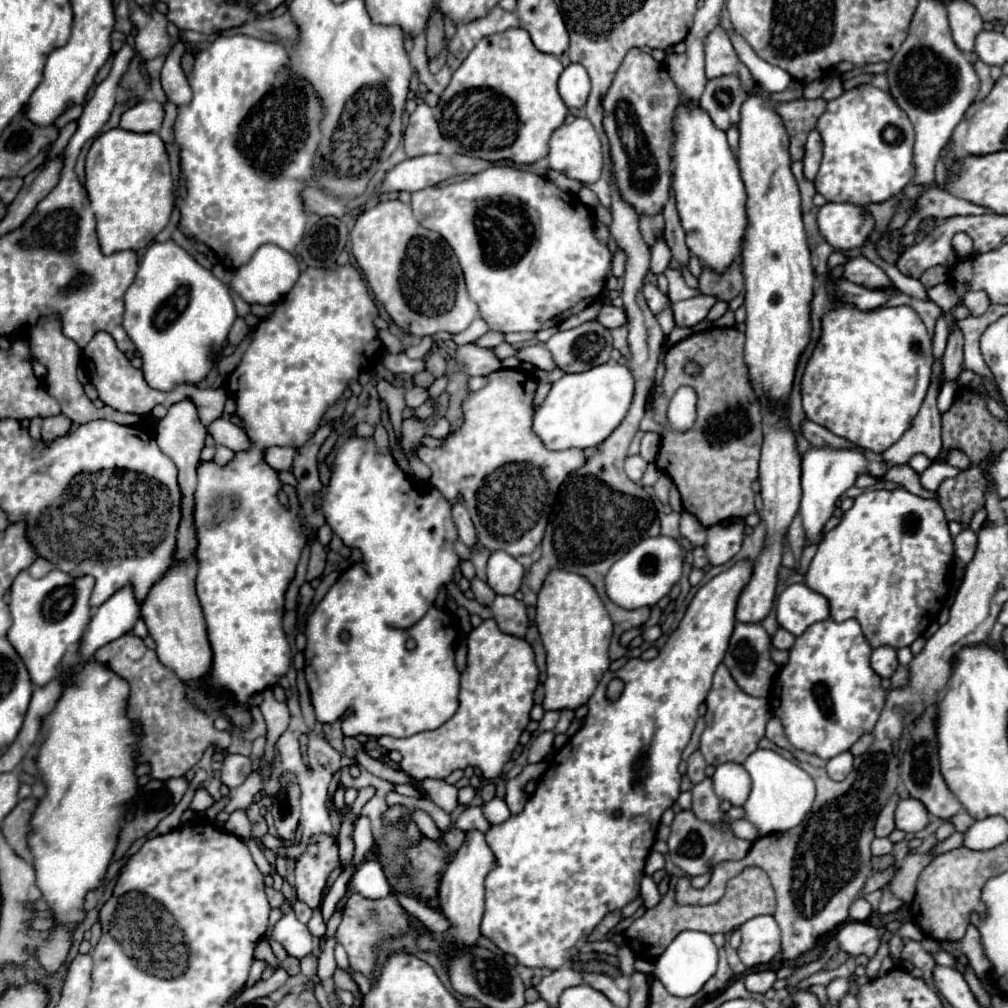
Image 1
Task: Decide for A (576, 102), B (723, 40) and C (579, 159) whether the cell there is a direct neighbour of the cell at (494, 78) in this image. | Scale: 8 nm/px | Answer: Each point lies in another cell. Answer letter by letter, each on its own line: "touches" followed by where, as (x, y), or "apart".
A: touches (558, 91)
B: apart
C: touches (550, 137)

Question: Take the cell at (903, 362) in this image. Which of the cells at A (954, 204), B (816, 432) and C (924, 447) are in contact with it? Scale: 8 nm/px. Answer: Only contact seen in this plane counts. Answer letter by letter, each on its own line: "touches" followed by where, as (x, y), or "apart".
A: apart
B: touches (833, 432)
C: touches (916, 413)

